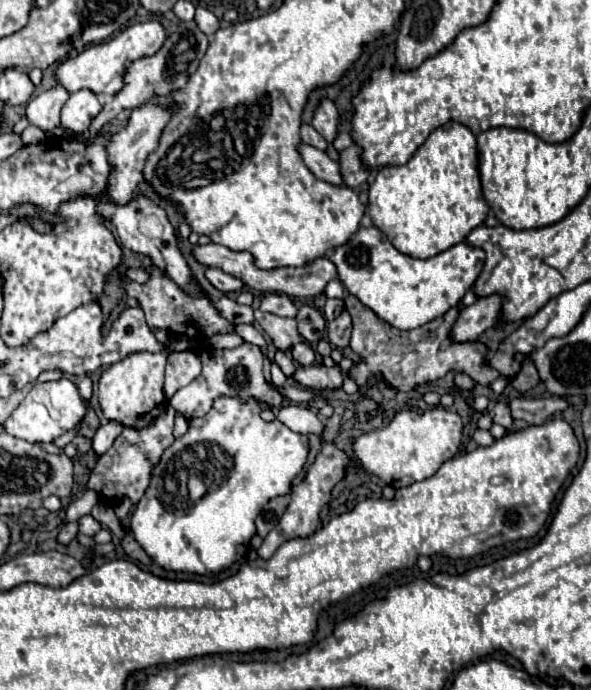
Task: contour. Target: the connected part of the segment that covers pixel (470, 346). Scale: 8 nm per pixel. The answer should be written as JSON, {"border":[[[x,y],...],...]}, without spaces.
{"border":[[[355,295],[345,297],[345,309],[349,311],[353,319],[353,335],[351,335],[351,347],[359,347],[359,357],[363,363],[359,363],[355,369],[351,369],[351,377],[357,381],[357,385],[363,385],[367,377],[383,375],[395,389],[399,391],[413,391],[415,385],[437,381],[445,377],[451,369],[463,371],[477,379],[481,385],[489,385],[501,373],[485,363],[485,345],[479,341],[467,341],[457,343],[451,339],[451,327],[459,317],[459,309],[449,309],[443,317],[429,321],[417,329],[411,331],[399,331],[393,329],[387,321],[377,317],[369,307],[365,307]]]}

